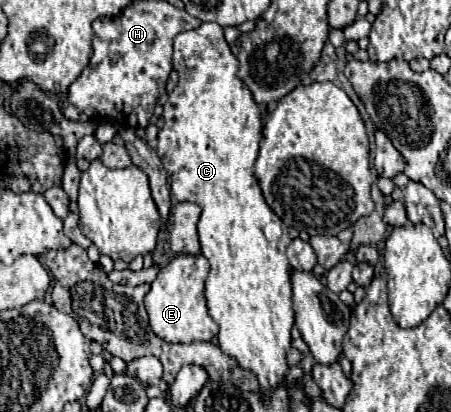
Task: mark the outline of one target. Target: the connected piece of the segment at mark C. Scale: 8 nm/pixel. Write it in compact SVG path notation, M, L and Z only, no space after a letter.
M204 22L200 28L190 30L190 32L180 32L174 38L174 70L178 72L178 84L176 88L170 92L168 102L164 104L164 126L158 134L158 142L156 142L156 152L162 160L162 166L166 170L166 174L170 176L170 188L172 194L178 200L188 200L194 202L202 208L202 216L198 220L198 236L200 236L200 246L202 246L202 254L208 258L210 262L210 274L206 278L206 302L208 302L208 312L210 316L218 322L220 332L218 332L218 346L222 348L222 352L226 352L228 356L232 356L242 368L254 372L258 376L258 382L262 386L262 396L268 396L286 376L288 366L286 366L286 352L290 348L290 328L294 324L294 310L292 310L292 282L290 282L290 264L286 258L286 246L290 244L290 238L286 236L286 228L284 222L268 208L268 204L264 202L262 190L258 186L258 180L254 176L254 160L258 156L258 142L262 138L262 116L260 116L260 106L256 104L256 100L252 100L252 92L248 92L248 86L236 76L238 72L238 60L232 54L228 42L224 40L224 32L216 22Z

